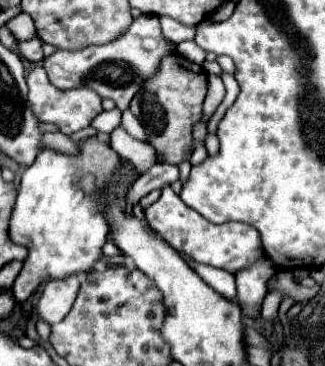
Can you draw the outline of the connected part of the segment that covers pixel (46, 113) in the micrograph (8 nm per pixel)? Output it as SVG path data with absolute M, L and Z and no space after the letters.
M35 67L27 73L27 87L29 87L29 103L31 103L31 109L37 113L37 117L43 123L55 123L59 131L65 135L71 135L75 131L89 127L91 119L95 119L103 111L101 97L97 97L97 93L93 93L91 89L61 91L49 83L43 67Z

